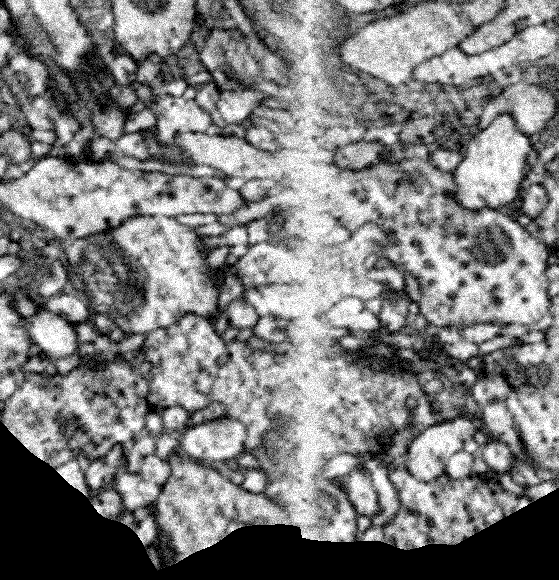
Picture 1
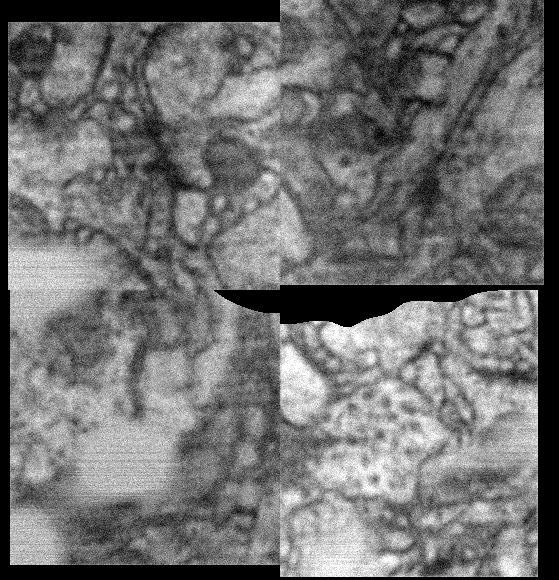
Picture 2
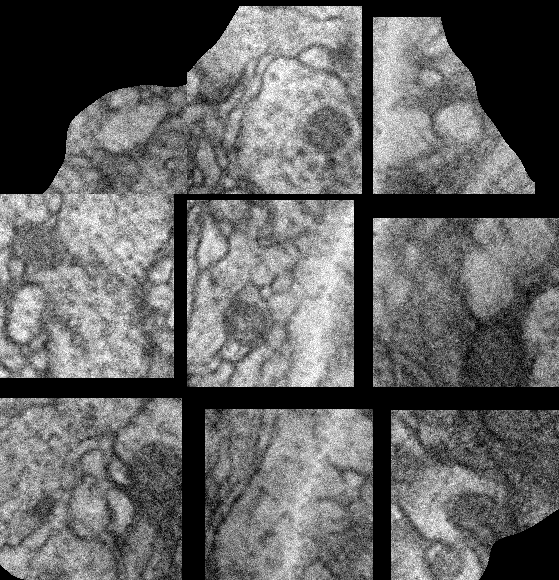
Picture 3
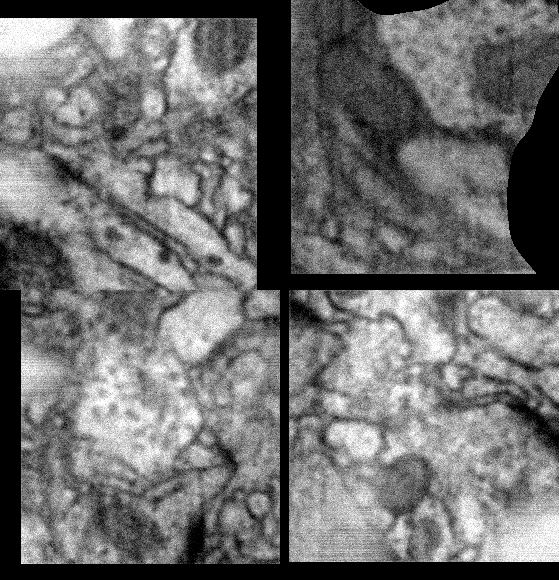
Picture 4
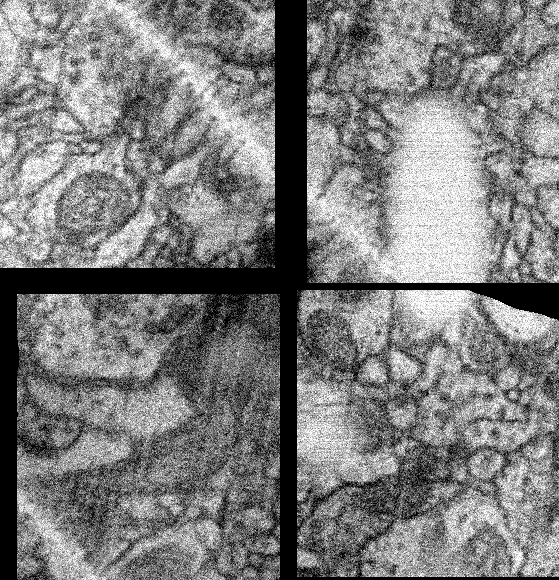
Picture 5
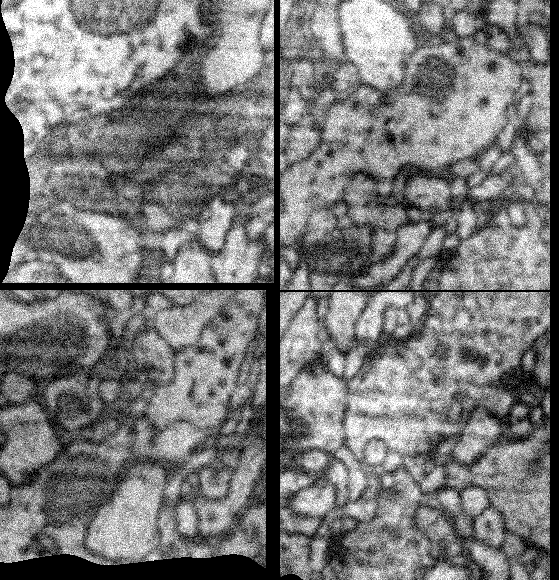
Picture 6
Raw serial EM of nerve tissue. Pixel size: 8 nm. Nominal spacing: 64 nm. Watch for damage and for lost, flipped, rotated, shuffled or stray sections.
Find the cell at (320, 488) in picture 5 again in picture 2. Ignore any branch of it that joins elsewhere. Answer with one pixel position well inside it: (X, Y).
(445, 47)

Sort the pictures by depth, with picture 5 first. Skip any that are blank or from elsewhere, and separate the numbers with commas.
5, 2, 4, 1, 3, 6

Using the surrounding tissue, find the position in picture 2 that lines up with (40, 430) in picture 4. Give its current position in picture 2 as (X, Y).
(414, 538)

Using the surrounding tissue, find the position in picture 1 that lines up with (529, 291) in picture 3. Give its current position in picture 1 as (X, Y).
(388, 17)

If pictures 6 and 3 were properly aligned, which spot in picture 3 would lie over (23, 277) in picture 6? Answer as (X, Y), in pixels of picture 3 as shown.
(470, 571)

